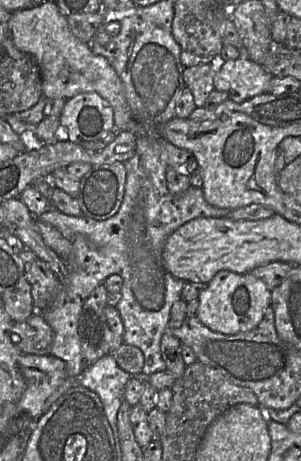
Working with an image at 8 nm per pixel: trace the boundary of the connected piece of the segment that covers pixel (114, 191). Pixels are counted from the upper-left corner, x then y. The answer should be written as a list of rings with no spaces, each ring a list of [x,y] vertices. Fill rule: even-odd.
[[[122,162],[92,167],[80,179],[76,199],[84,216],[104,221],[113,217],[123,202],[126,168]]]

